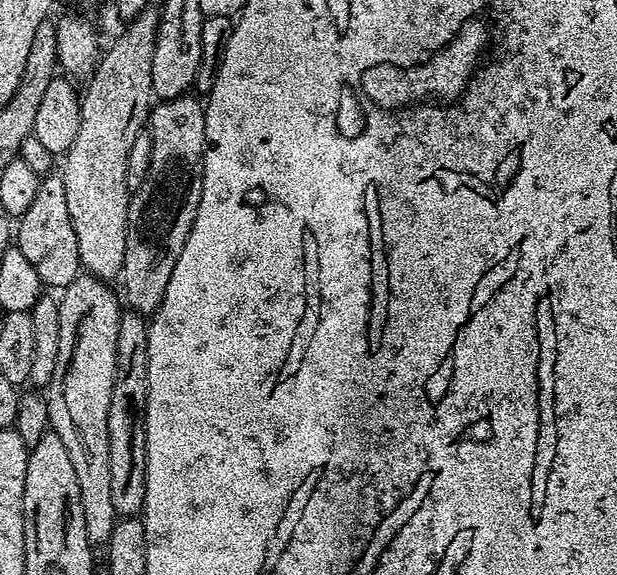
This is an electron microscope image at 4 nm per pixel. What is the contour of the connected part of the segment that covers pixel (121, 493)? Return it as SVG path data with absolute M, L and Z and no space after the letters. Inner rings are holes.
M125 311L118 322L116 377L112 392L106 397L108 437L110 438L110 498L121 517L135 516L143 509L146 494L146 394L150 342L149 321L140 313Z

